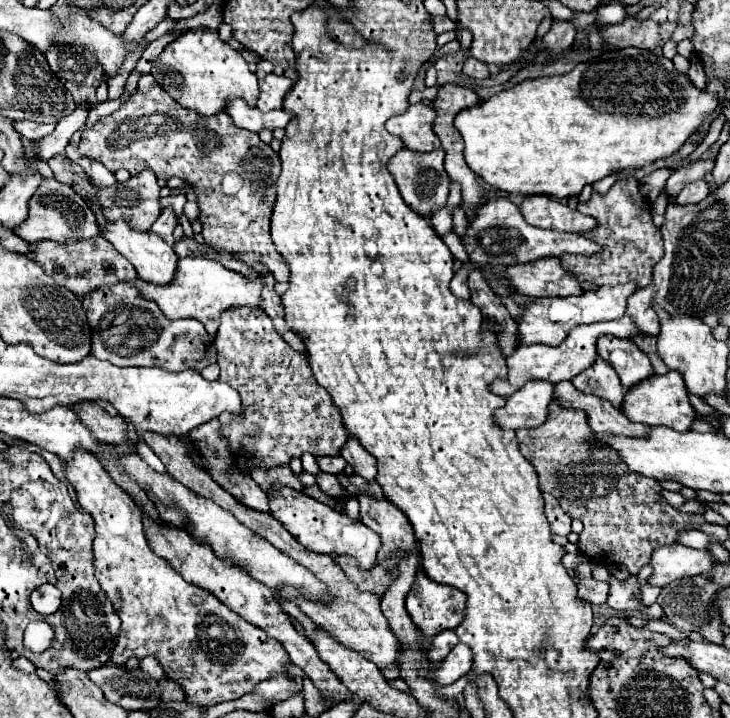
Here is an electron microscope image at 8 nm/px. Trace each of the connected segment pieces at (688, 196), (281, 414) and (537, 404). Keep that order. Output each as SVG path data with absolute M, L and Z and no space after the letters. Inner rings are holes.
M699 179L699 181L685 185L675 201L677 201L677 205L691 205L691 203L699 203L707 195L709 195L709 185L705 179Z
M231 307L229 311L225 311L221 315L219 333L215 337L215 349L217 365L221 367L219 381L229 383L233 389L237 389L243 403L241 415L219 415L217 419L221 421L221 429L229 441L229 447L233 449L237 461L245 467L247 473L251 465L287 465L293 457L301 457L305 451L313 455L339 455L341 447L347 441L347 431L343 427L337 407L331 401L331 395L319 383L315 383L307 357L289 347L289 343L277 333L273 321L267 317L263 309ZM241 449L255 457L245 459L241 455Z
M529 381L515 395L505 399L505 405L495 411L495 421L503 429L533 429L545 423L549 403L553 399L553 385L545 381Z

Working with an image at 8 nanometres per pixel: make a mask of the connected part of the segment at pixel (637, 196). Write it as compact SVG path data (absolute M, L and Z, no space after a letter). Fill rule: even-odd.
M635 177L617 179L613 187L601 195L593 191L587 203L579 203L577 209L585 215L597 219L597 227L587 231L583 237L595 241L603 249L591 257L587 255L561 255L561 265L573 273L579 281L589 283L635 283L637 287L647 287L653 281L653 267L663 255L663 235L653 225L651 205L639 191L639 181Z

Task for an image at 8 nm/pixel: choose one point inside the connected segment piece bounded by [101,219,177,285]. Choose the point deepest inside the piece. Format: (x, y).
(154, 260)

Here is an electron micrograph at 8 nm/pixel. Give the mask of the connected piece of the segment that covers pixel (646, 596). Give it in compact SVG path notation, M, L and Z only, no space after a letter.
M650 564L645 565L645 567L643 568L645 569L645 573L639 573L639 575L637 575L637 579L639 579L639 583L640 583L642 602L645 605L650 606L656 602L657 597L659 596L660 593L660 588L652 587L651 585L649 585L649 583L647 583L652 573L651 565Z

